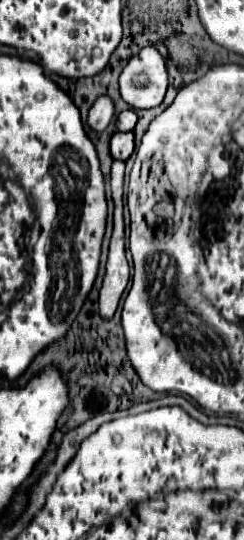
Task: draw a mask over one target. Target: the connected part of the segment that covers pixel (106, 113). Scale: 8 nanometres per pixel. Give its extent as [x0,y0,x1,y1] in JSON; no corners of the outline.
[87,97,113,131]

